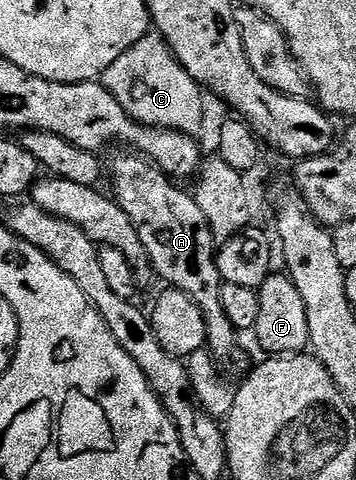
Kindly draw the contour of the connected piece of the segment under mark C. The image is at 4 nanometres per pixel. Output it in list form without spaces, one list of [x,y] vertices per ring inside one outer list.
[[[159,34],[143,36],[118,62],[104,71],[102,83],[116,101],[139,124],[150,128],[169,128],[189,134],[199,133],[204,124],[204,96],[199,84],[178,62],[167,42]]]

